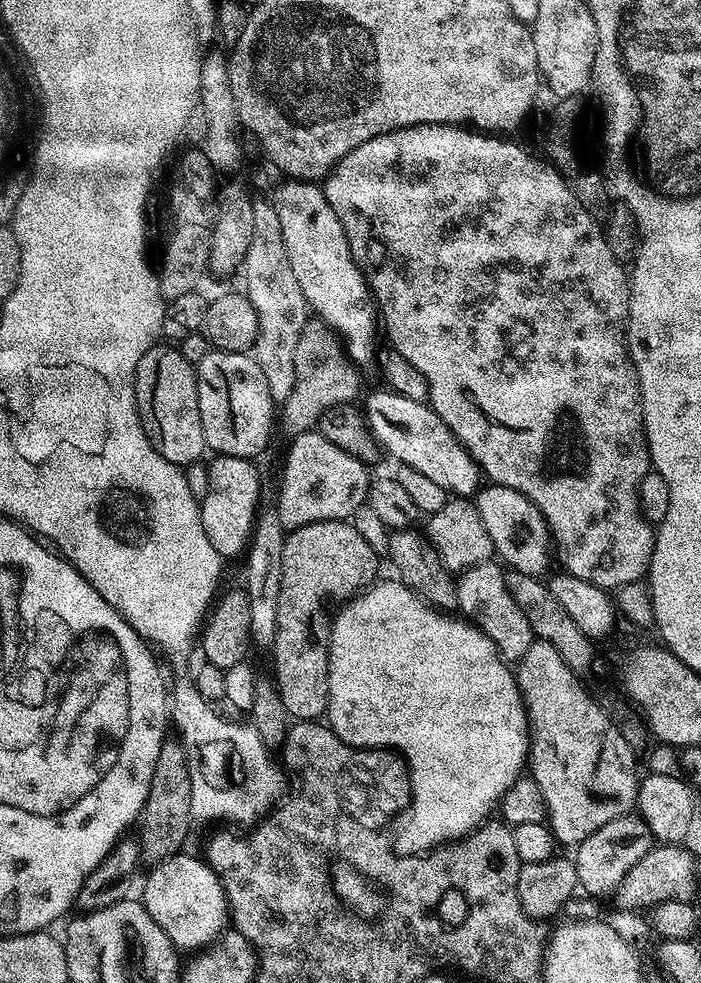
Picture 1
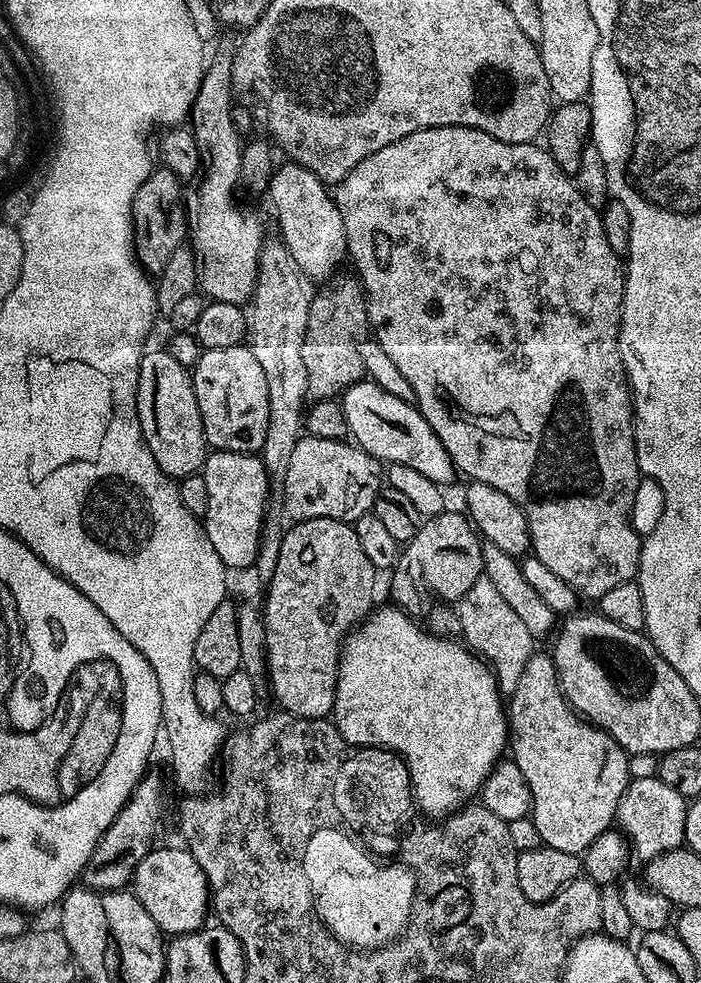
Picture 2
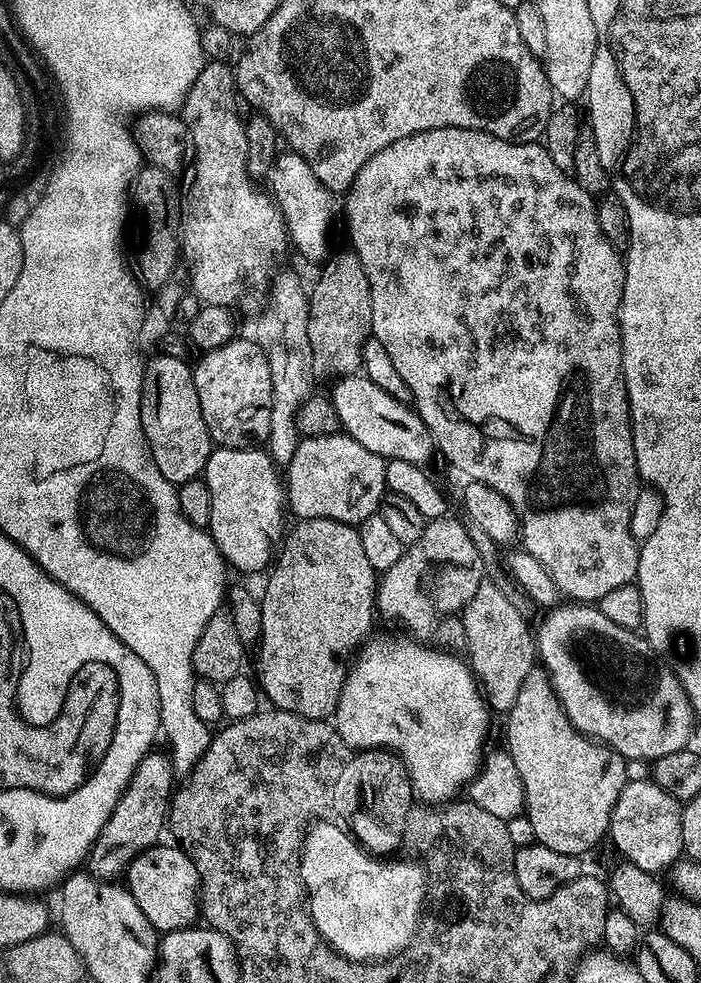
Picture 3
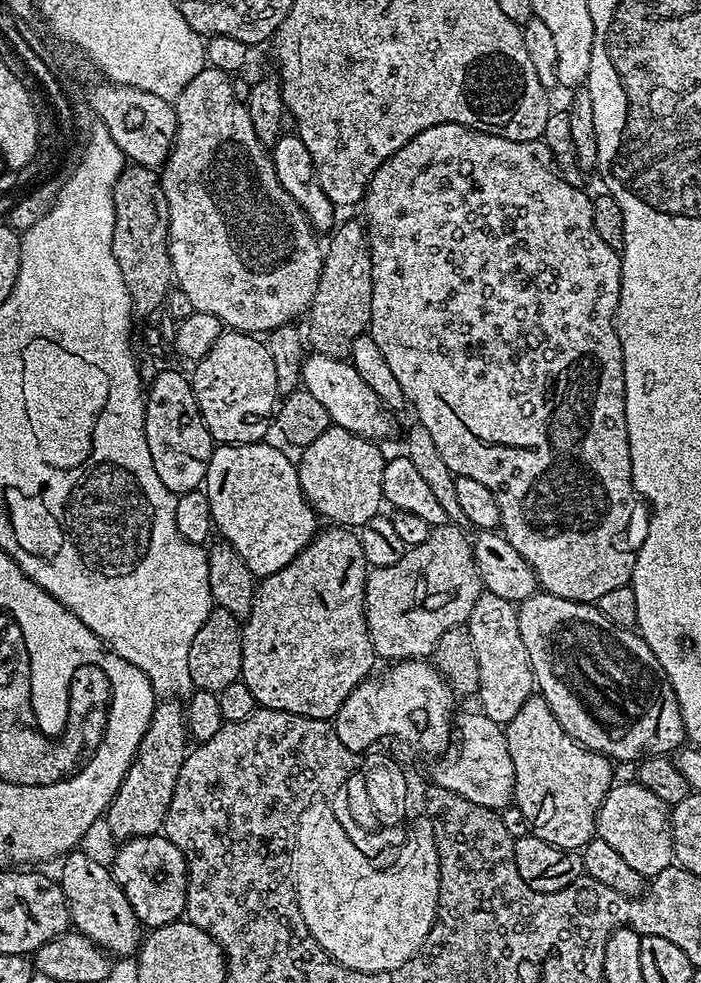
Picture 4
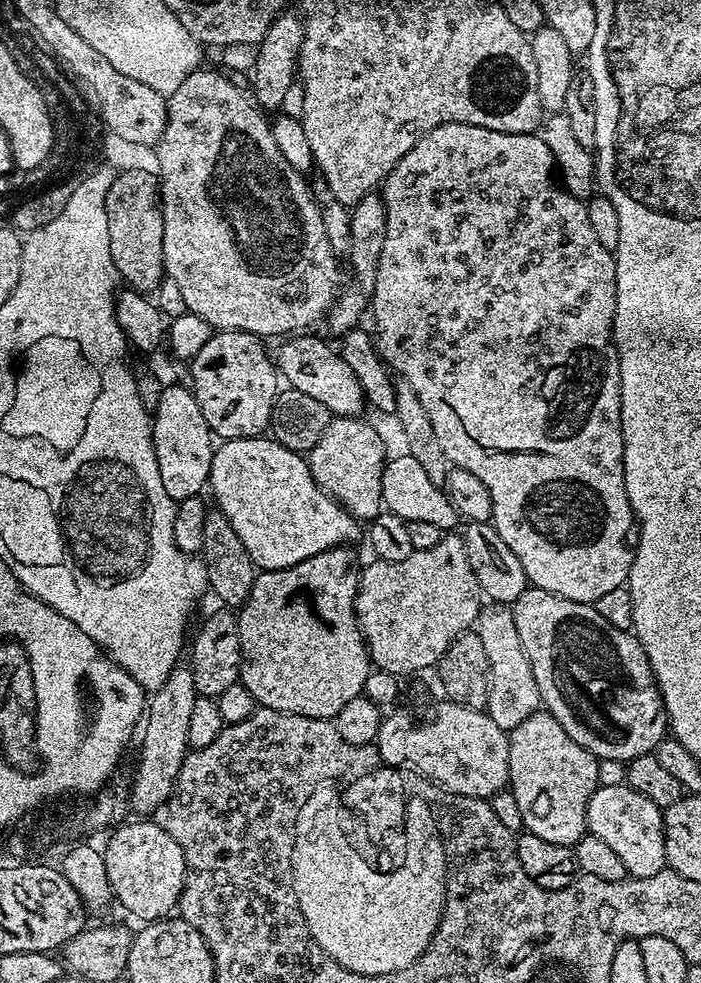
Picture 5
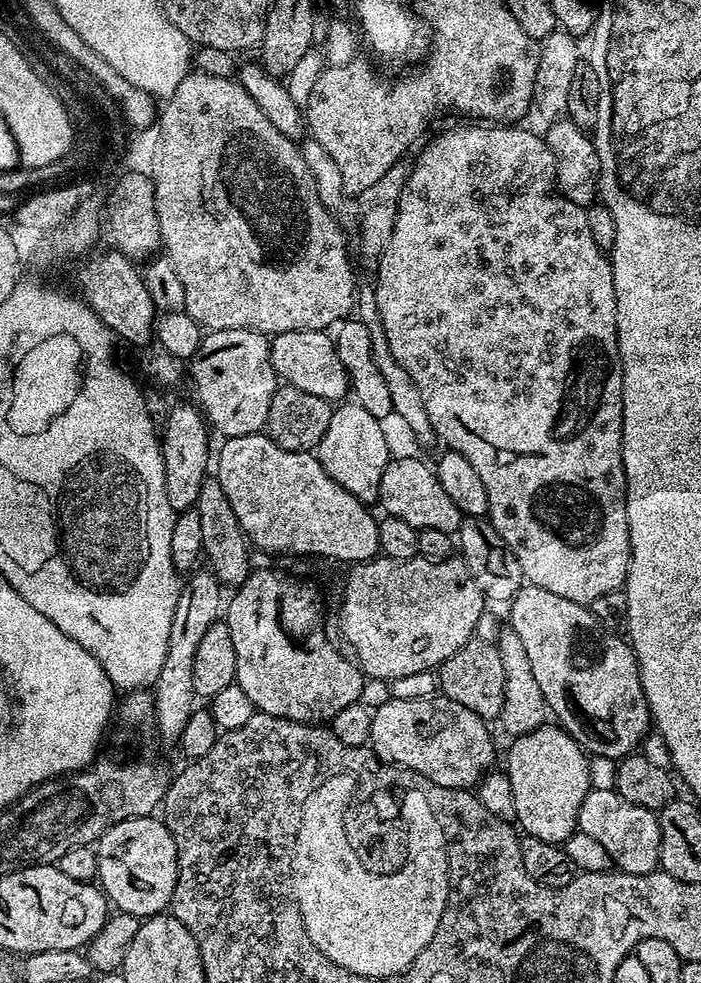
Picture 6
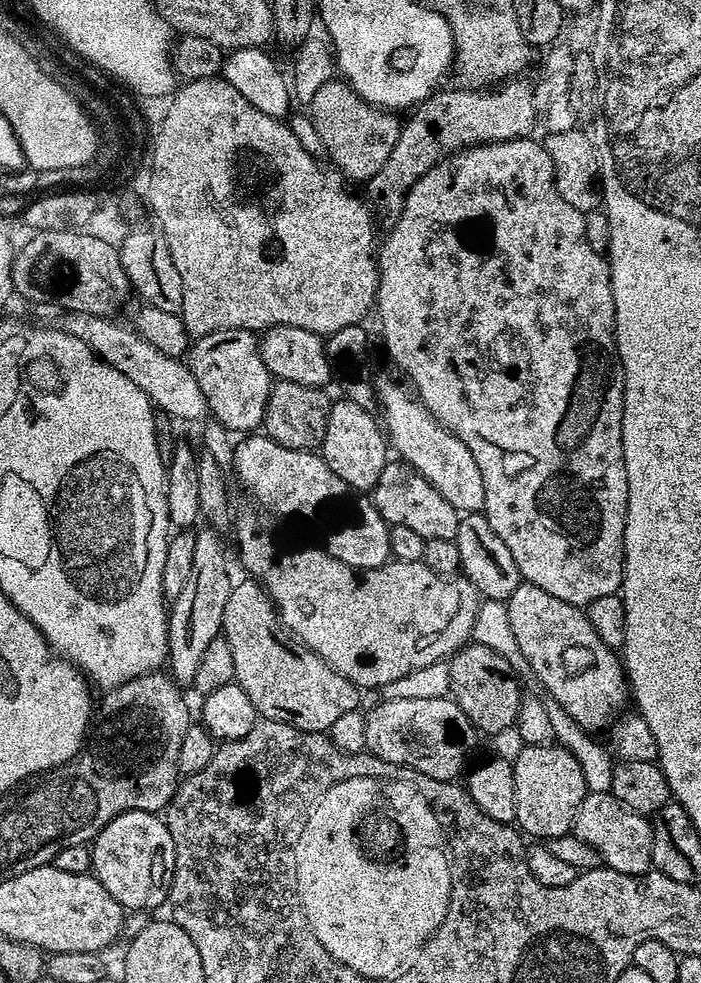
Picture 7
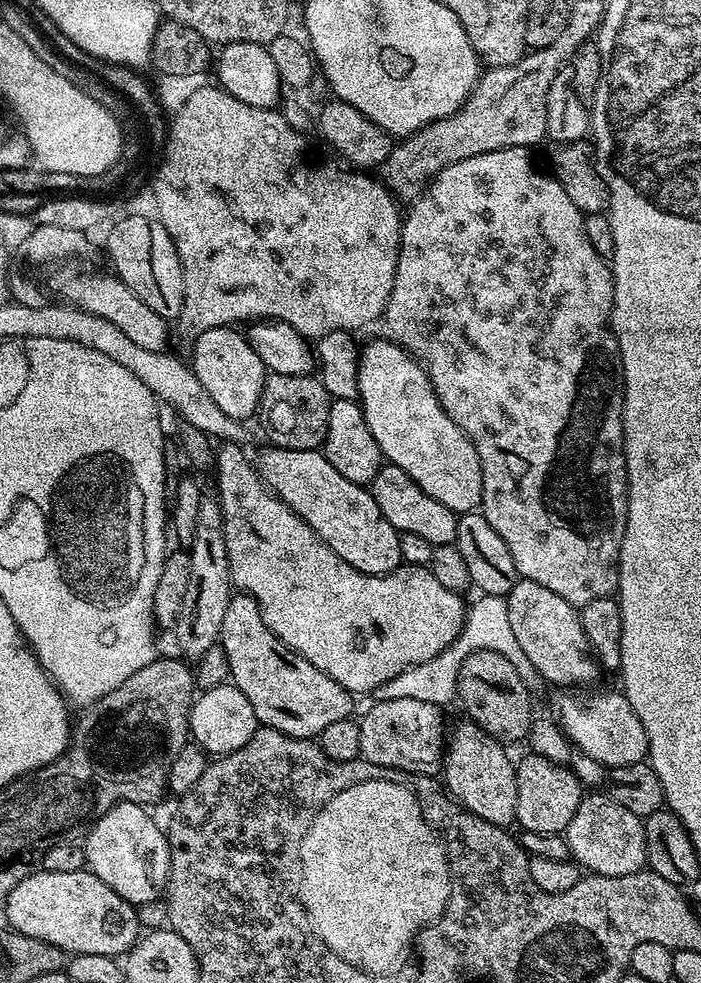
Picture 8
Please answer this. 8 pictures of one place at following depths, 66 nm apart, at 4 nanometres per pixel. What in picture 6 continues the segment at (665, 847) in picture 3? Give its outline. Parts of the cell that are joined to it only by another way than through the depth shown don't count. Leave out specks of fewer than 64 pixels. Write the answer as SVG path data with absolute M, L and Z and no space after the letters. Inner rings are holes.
M593 787L580 807L579 831L590 834L610 854L619 871L650 874L660 868L660 817L642 806L634 806L616 792L615 787Z

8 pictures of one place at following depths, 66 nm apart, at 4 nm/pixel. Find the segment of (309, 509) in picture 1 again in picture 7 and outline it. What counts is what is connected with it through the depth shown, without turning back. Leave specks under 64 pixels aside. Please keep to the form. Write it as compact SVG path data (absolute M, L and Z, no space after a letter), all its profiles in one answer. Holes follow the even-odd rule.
M340 398L328 410L322 455L326 466L330 466L330 470L334 470L334 474L338 474L338 478L342 478L342 482L346 482L353 490L371 490L388 464L390 445L382 431L381 421L373 413L362 410L358 402Z

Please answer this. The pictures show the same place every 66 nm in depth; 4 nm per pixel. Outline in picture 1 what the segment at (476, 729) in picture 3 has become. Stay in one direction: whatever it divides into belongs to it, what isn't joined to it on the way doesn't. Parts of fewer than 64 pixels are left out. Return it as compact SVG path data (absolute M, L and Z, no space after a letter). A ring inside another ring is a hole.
M376 582L367 590L355 596L335 613L332 621L332 637L328 639L328 710L326 723L332 735L344 744L353 744L356 750L375 748L395 750L408 764L408 776L412 780L412 801L407 808L392 821L390 841L395 853L402 856L419 856L439 845L451 842L479 828L489 819L488 811L495 809L506 790L520 779L528 758L528 715L524 710L524 700L520 697L520 687L516 685L513 669L502 659L500 651L467 619L455 620L455 615L443 614L425 602L415 592L401 582L380 584Z

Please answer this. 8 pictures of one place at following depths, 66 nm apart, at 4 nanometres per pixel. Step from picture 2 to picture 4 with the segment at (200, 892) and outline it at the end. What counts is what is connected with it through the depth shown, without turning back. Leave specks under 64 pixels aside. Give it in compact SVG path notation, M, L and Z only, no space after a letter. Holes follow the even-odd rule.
M157 834L154 836L134 836L119 845L116 857L110 860L112 877L120 883L120 889L126 894L134 914L140 919L145 929L161 928L167 924L181 919L188 907L188 861L184 859L182 850L174 846L167 836Z

